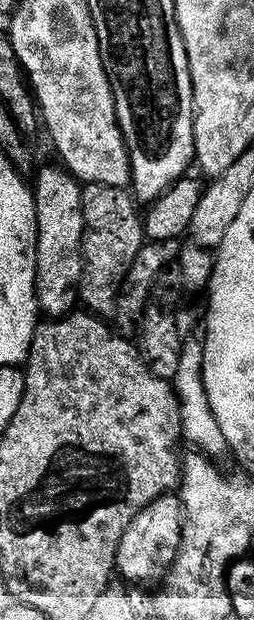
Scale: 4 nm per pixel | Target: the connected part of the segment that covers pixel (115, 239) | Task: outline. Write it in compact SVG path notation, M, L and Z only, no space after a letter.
M88 182L82 187L82 192L84 279L81 298L84 303L87 301L88 311L108 316L115 310L115 301L118 298L120 301L134 257L145 243L143 219L130 189Z

